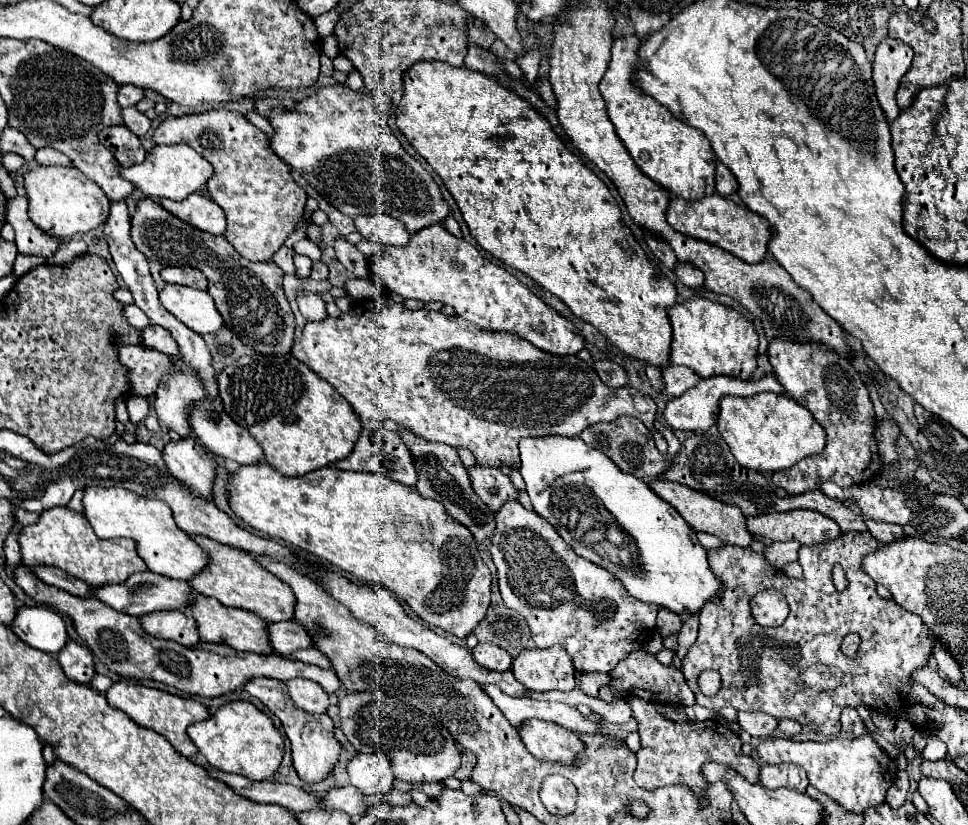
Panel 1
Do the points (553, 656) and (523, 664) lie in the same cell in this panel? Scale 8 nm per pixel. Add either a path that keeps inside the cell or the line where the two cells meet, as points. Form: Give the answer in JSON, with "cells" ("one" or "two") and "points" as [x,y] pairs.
{"cells":"one","points":[[538,656]]}

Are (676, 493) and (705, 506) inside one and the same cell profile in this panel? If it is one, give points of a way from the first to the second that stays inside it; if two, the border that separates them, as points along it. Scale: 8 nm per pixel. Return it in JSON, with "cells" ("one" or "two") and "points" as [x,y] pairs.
{"cells":"one","points":[[691,499]]}

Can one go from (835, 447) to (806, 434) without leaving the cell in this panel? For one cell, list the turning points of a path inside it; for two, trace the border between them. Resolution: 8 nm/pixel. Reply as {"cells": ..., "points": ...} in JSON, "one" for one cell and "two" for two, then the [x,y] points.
{"cells":"two","points":[[798,461],[812,455],[819,455],[826,446],[826,430],[812,413],[804,407]]}

